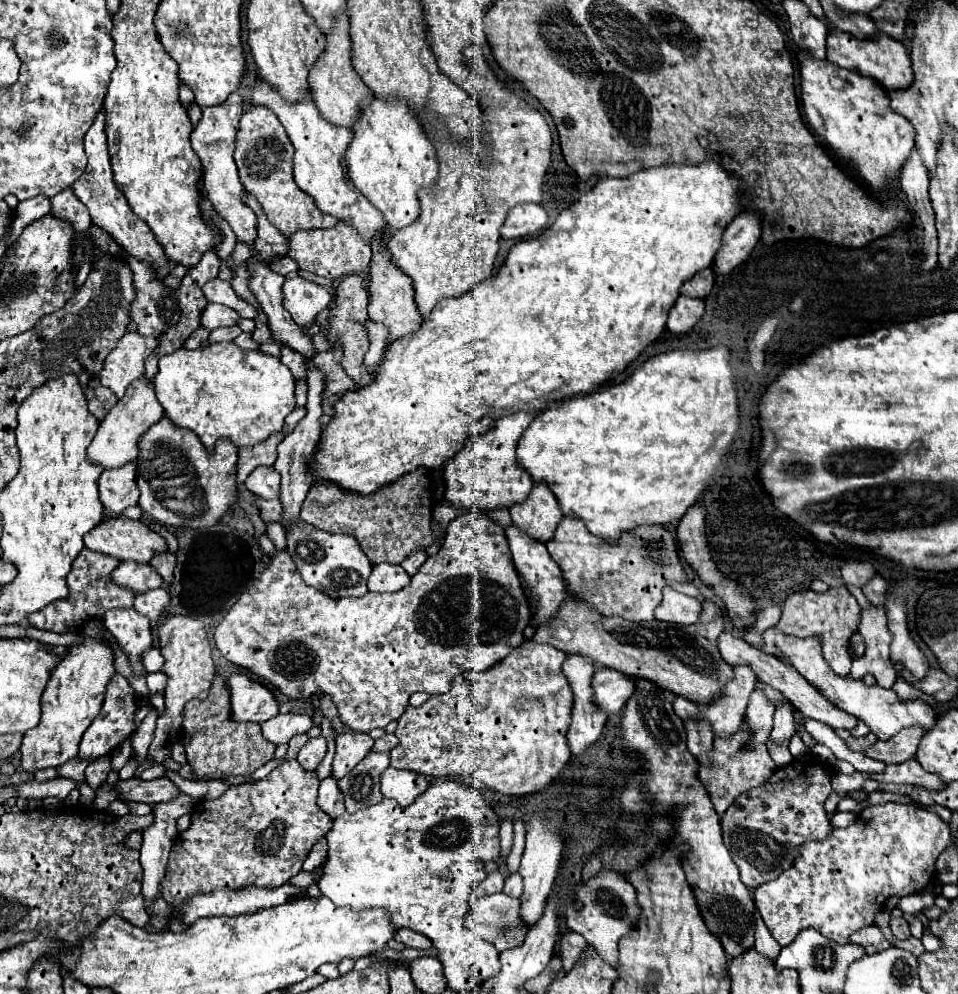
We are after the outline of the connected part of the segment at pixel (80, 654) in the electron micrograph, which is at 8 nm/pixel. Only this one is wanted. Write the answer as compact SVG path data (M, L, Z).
M84 633L80 635L84 637L84 645L72 647L70 653L62 657L60 665L52 671L52 677L42 695L40 723L24 733L20 753L22 753L22 769L26 771L34 773L44 767L58 767L78 755L80 739L88 729L88 725L94 721L94 717L100 713L106 685L116 673L112 649L100 639L90 639Z

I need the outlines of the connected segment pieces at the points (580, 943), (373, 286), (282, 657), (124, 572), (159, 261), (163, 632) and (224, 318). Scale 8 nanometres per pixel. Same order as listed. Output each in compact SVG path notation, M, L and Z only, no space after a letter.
M568 931L568 933L562 935L558 955L560 955L560 959L562 959L564 971L570 971L570 969L574 967L574 963L580 959L580 953L586 949L586 945L588 945L588 943L584 941L584 937L580 937L580 935L574 933L574 931Z
M376 237L376 245L372 245L374 255L372 255L372 263L368 269L368 295L370 295L368 317L372 321L388 325L388 329L390 329L388 343L392 343L398 337L404 337L404 335L420 329L422 315L416 309L416 301L412 297L412 279L408 275L400 273L400 269L396 269L396 265L392 265L388 261L386 243L388 243L388 237Z
M468 511L464 515L458 515L454 521L450 521L450 525L446 529L446 541L440 547L440 551L436 555L428 557L426 563L420 567L420 571L412 577L410 585L406 589L398 591L398 593L366 593L364 597L330 599L322 591L312 589L310 585L304 583L304 579L300 577L296 563L292 561L288 551L278 551L278 555L272 557L268 569L256 579L256 583L248 591L244 591L240 595L240 599L232 605L232 609L226 613L222 623L216 627L214 641L216 641L216 647L220 649L224 659L228 659L230 663L234 663L238 667L252 671L266 685L270 683L288 699L306 699L306 697L316 695L316 693L330 695L336 709L338 709L342 723L348 725L352 731L368 733L370 729L386 727L390 721L398 721L400 715L406 711L408 699L410 699L412 693L416 693L416 691L424 691L424 693L430 693L430 695L446 693L452 687L452 681L454 681L456 675L460 675L464 671L486 671L492 665L496 665L498 661L502 661L504 657L508 657L508 653L512 653L524 641L522 631L528 623L530 623L530 605L528 605L528 599L524 595L520 577L514 569L512 553L510 553L504 529L500 525L496 525L488 515L477 511Z
M136 561L120 563L120 567L112 573L112 581L132 589L134 593L162 587L162 577L156 575L156 569L152 569L152 565L136 565Z
M100 111L100 115L94 121L94 125L86 133L84 145L86 145L86 155L88 155L88 167L82 173L82 177L72 183L74 195L88 207L92 223L102 227L104 231L108 231L132 257L138 257L144 263L154 265L154 269L162 269L168 263L162 245L150 233L150 227L130 209L124 193L114 183L112 169L110 169L108 147L106 147L106 133L104 133L104 111Z
M170 615L158 625L158 639L160 639L160 653L166 659L160 671L168 677L168 681L164 687L166 709L158 717L154 739L150 743L146 757L148 761L152 761L152 765L162 765L166 759L170 759L172 745L176 743L182 729L184 703L188 703L190 699L206 699L216 675L216 665L212 661L212 647L208 643L208 633L202 621L194 621L192 617L184 615Z
M208 303L204 307L202 317L200 317L200 321L202 321L200 325L204 329L208 329L208 331L214 331L218 327L232 327L232 325L236 325L238 319L240 317L238 317L238 313L234 309L228 309L228 307L216 305L216 303Z

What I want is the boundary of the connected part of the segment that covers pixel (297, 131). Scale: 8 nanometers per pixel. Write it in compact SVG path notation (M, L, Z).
M258 77L252 87L252 105L262 105L276 113L276 117L284 125L284 129L296 149L294 181L304 193L314 197L316 205L320 205L320 209L324 213L330 213L338 219L348 219L352 225L356 225L360 235L368 241L372 241L374 235L386 231L388 225L386 225L382 213L360 193L360 189L356 189L356 185L348 177L348 167L344 165L344 153L352 141L352 129L328 123L320 115L310 89L308 89L308 97L304 97L304 101L296 101L296 105L292 105L292 103L284 101L280 97L280 93L276 93L276 89L272 89L272 85L268 85L264 79Z

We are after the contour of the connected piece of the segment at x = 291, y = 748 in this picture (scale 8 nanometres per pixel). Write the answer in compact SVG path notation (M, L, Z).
M298 735L298 737L294 737L294 739L288 743L288 751L286 751L284 759L286 759L286 761L288 761L288 759L296 759L298 751L306 745L306 741L308 741L308 735Z

